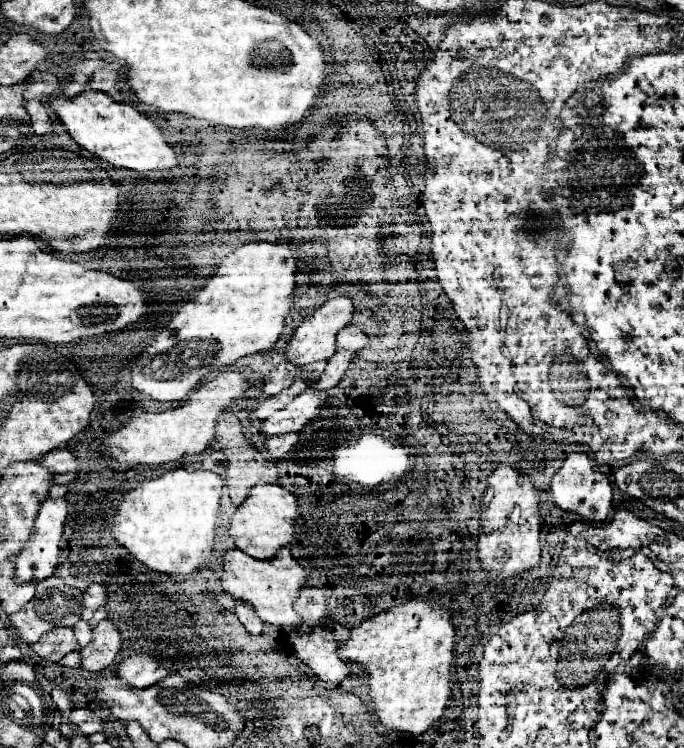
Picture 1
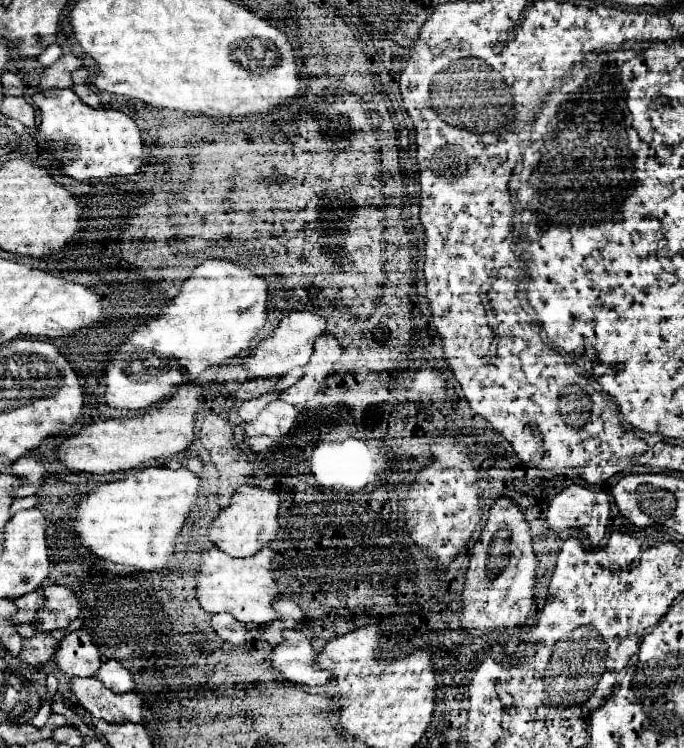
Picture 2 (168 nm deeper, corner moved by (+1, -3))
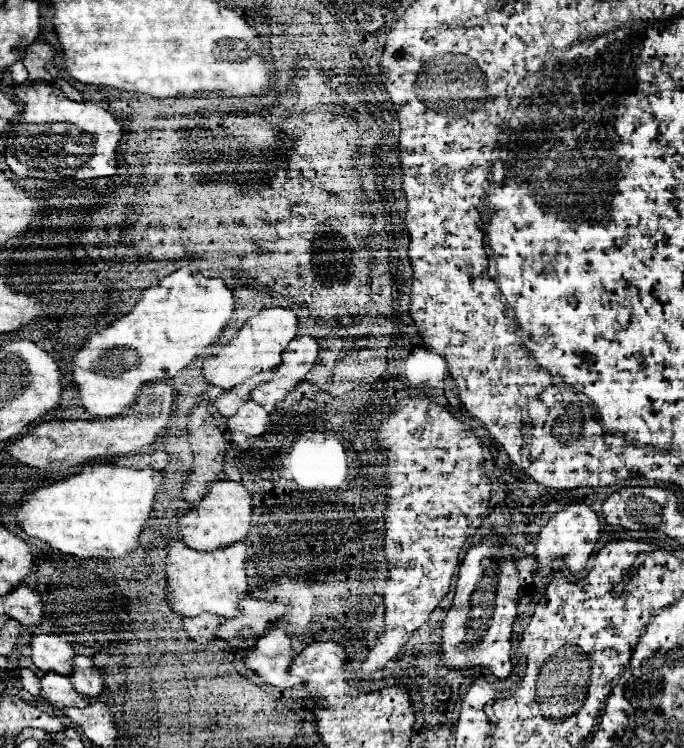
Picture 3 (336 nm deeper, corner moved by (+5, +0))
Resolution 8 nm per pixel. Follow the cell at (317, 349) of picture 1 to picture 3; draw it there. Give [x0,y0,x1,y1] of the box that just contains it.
[201,308,297,390]

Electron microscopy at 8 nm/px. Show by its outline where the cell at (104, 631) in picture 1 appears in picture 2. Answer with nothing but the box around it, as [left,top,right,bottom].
[55,629,101,677]

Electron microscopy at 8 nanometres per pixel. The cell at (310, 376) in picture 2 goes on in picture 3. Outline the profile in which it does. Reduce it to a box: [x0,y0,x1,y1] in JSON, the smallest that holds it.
[251,336,319,406]

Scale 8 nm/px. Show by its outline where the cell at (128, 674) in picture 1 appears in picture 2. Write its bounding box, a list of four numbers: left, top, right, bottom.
[95,657,135,693]

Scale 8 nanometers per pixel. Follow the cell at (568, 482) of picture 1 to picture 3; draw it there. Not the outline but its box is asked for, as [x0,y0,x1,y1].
[537,504,599,574]

